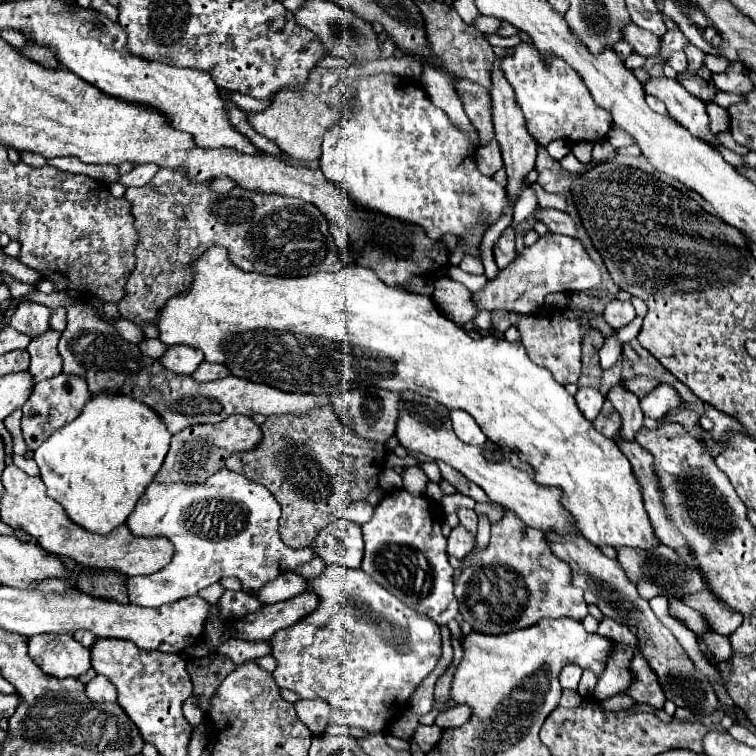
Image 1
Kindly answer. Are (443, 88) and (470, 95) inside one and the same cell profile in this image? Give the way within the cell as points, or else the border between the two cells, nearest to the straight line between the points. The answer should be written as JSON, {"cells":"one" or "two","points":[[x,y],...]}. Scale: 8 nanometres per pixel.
{"cells":"two","points":[[455,78],[456,91],[460,96],[471,124],[479,133],[480,145]]}

